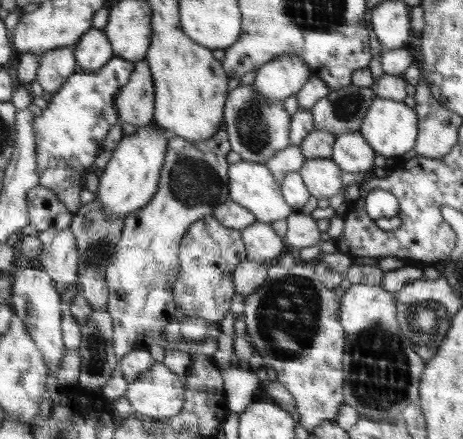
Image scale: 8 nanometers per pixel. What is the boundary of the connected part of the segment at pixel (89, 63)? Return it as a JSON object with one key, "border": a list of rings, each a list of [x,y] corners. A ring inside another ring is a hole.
{"border":[[[89,30],[74,46],[79,69],[97,71],[99,67],[113,58],[112,45],[104,31]]]}

